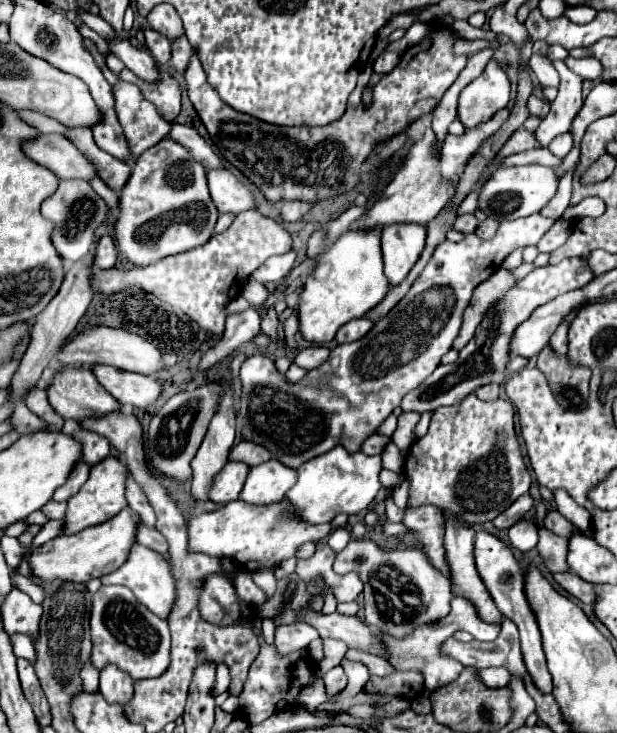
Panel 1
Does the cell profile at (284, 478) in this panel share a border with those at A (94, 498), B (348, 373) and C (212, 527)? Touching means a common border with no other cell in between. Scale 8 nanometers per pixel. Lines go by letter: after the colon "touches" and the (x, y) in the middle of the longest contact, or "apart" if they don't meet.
A: apart
B: touches (283, 464)
C: touches (259, 506)

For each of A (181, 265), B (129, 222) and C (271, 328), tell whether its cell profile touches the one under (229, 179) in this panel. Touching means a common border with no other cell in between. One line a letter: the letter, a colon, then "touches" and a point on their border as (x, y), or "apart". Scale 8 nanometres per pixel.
A: touches (245, 211)
B: touches (210, 194)
C: apart

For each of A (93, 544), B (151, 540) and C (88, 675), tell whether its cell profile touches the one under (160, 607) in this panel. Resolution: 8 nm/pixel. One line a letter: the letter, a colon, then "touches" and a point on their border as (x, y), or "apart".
A: touches (122, 564)
B: touches (152, 549)
C: apart

